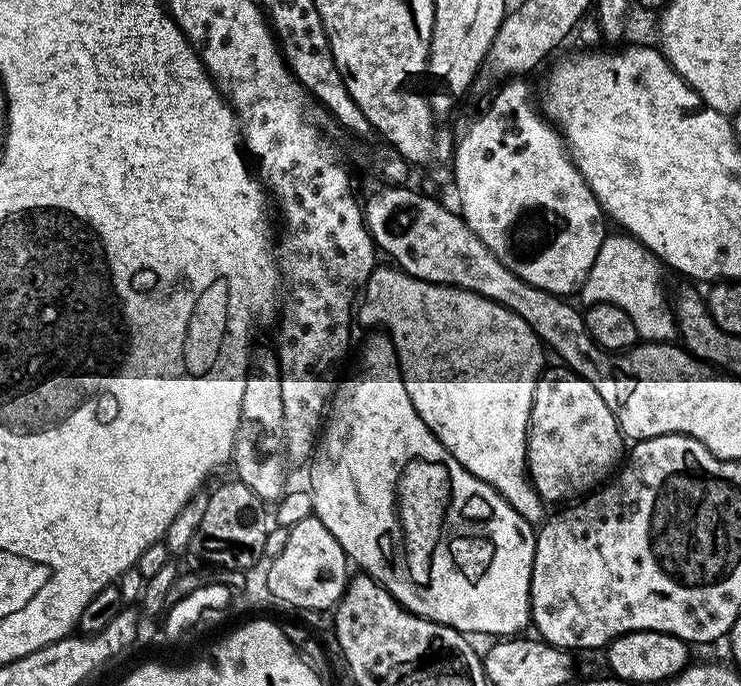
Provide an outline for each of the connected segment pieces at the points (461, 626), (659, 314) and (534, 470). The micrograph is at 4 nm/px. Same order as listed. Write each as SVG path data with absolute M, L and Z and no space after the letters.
M376 330L373 336L368 336L364 340L364 349L360 352L360 365L356 368L356 373L349 378L348 381L341 383L337 387L331 401L330 411L326 416L326 423L322 428L322 435L319 437L318 443L314 449L314 455L311 457L310 465L312 469L308 472L307 487L312 495L312 511L322 522L322 526L326 526L326 530L330 530L330 534L334 534L334 538L338 538L338 546L342 546L342 550L347 554L349 561L353 565L356 564L361 573L373 576L383 588L390 593L408 612L413 612L416 616L421 616L427 620L433 620L439 624L450 626L454 630L465 634L473 634L472 632L481 632L484 636L492 636L491 638L512 638L517 635L516 632L516 524L518 525L518 517L513 508L502 506L500 495L491 488L486 482L482 482L474 474L470 474L470 470L466 470L462 466L462 462L458 462L458 458L454 458L454 454L450 454L450 450L446 450L446 446L442 446L442 442L430 430L430 426L426 426L426 422L422 422L422 418L418 414L418 410L414 410L414 402L408 393L408 387L404 385L404 373L400 371L400 358L398 355L397 341L388 335L387 331Z
M605 235L598 250L598 258L594 258L594 266L590 266L590 274L585 278L584 287L578 293L579 299L584 299L585 305L588 306L613 304L626 310L641 341L671 341L677 335L678 329L670 296L664 293L664 276L660 273L661 261L657 260L650 249L645 248L635 236L619 235Z
M549 367L540 373L540 381L534 390L534 402L528 423L526 471L537 494L548 506L560 506L565 502L575 501L593 491L597 486L603 485L617 471L626 452L626 437L620 433L614 414L610 414L610 406L602 402L602 394L598 394L598 390L594 390L594 386L586 382L586 378L582 378L571 368L555 367Z

